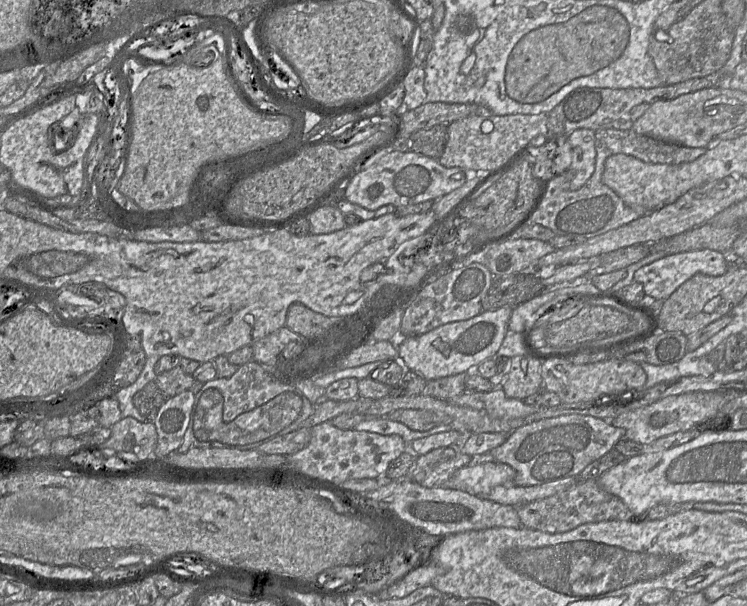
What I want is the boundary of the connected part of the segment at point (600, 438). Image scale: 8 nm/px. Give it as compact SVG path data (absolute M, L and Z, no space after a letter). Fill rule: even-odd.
M568 414L540 419L516 428L503 444L490 451L490 456L515 470L516 486L538 486L577 477L587 465L612 450L622 438L625 438L625 430L607 420Z

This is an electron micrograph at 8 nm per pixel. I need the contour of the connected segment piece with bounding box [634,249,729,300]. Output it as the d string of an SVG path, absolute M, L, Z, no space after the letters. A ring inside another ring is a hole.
M700 249L666 255L639 268L634 274L634 282L643 285L646 296L656 300L667 299L680 285L695 274L721 276L729 267L728 255L713 249Z

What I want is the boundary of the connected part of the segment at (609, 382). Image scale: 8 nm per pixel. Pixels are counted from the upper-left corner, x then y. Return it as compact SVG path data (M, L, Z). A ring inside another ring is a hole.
M552 358L542 362L540 374L544 387L556 393L563 403L594 401L604 394L623 395L627 393L634 399L638 399L644 394L647 380L646 373L639 363L616 359L576 365L569 360Z

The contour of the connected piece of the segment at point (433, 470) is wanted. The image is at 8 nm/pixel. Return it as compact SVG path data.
M456 446L437 448L416 456L407 478L426 488L440 487L457 470L474 461L473 457L462 453Z

